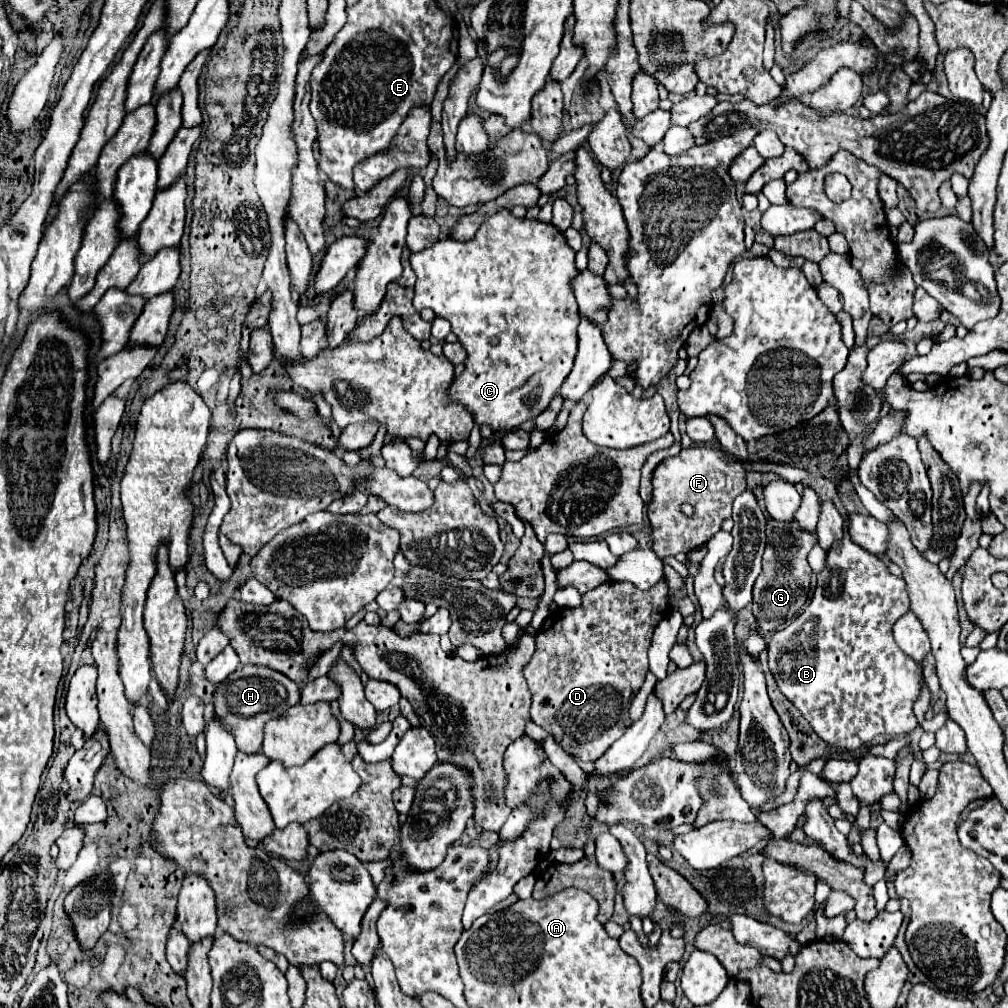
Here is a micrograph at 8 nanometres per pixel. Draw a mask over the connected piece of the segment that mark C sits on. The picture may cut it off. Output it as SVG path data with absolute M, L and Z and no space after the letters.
M501 210L501 212L493 214L493 216L489 216L481 224L481 228L477 230L475 238L471 238L467 242L445 238L445 240L439 240L437 244L425 248L425 252L411 254L411 266L413 266L413 270L417 274L413 308L417 308L417 312L421 312L423 308L431 308L437 316L449 320L453 332L457 334L459 342L467 350L465 372L459 378L455 378L453 388L449 390L451 398L461 402L463 406L467 406L467 410L473 414L477 424L489 424L495 432L513 430L519 424L523 424L525 420L533 420L537 414L541 414L549 406L551 398L559 392L563 380L569 376L569 372L573 368L575 354L577 354L577 324L579 324L581 318L579 318L579 310L577 310L579 306L577 306L573 290L571 290L571 280L579 272L575 268L575 252L565 242L565 236L553 224L545 224L545 222L539 222L539 220L527 220L527 218L515 218L509 210Z

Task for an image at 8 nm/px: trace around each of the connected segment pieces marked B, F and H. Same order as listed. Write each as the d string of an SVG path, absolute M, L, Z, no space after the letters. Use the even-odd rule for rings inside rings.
M845 532L845 538L827 554L827 568L817 574L817 588L807 610L787 628L775 632L767 644L769 668L779 690L795 704L813 730L829 746L839 750L861 750L875 736L905 736L917 726L913 702L919 696L921 664L897 650L891 628L909 612L905 582L891 576L887 564L877 556L861 550Z
M693 446L663 460L653 474L653 502L647 504L647 516L653 528L653 552L659 558L667 558L703 546L721 530L723 520L731 518L733 500L737 494L745 492L745 488L745 468L735 460L725 460L721 448ZM681 504L691 504L695 508L691 518L683 518Z
M257 664L239 666L231 676L215 686L213 694L215 716L221 724L225 724L225 728L229 728L237 742L237 748L245 754L257 754L261 750L265 722L281 716L295 704L299 704L299 686L285 674Z

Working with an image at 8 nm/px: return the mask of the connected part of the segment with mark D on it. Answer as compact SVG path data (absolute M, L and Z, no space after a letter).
M609 580L607 584L601 584L601 586L593 588L593 590L589 590L587 594L583 594L581 606L577 606L577 608L573 608L573 610L571 610L571 608L557 608L557 610L553 610L553 612L545 618L543 626L541 626L539 632L537 632L537 648L535 648L535 654L531 656L531 660L527 662L527 666L523 668L523 676L525 676L527 686L529 686L529 692L531 692L531 696L533 696L533 702L531 702L531 720L533 720L537 726L545 728L545 730L555 738L555 742L561 744L563 750L565 750L567 754L571 754L571 756L575 756L575 758L579 758L579 760L583 760L583 762L595 762L599 756L603 756L605 750L607 750L617 738L621 738L621 736L625 734L625 730L629 728L629 724L631 724L631 720L629 720L629 706L631 706L633 696L639 692L639 688L641 688L641 684L643 684L643 680L645 680L645 674L647 674L647 670L649 670L649 668L647 668L647 650L649 650L649 644L651 644L651 636L653 636L655 626L657 626L667 614L669 614L667 580L661 580L659 584L655 584L649 592L641 592L641 590L637 590L637 588L635 588L633 584L629 584L629 582L613 582L613 580Z

